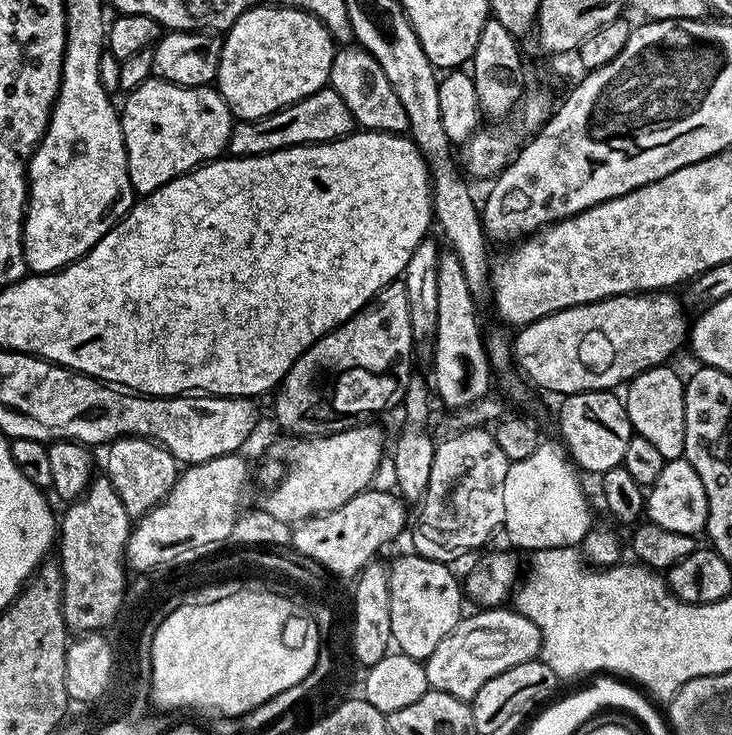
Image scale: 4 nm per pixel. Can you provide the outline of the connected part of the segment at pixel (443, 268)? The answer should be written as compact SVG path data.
M451 250L443 251L438 266L438 322L432 348L434 354L434 390L450 410L465 408L489 393L491 361L480 334L476 298L469 289L461 260Z

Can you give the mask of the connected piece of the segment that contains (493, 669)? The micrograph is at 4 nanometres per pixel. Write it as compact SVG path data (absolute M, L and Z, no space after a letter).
M501 606L476 610L473 616L461 618L454 630L434 646L434 654L423 661L423 666L429 689L454 694L454 698L470 702L490 678L498 678L498 674L510 670L510 666L530 662L539 655L538 626L511 607Z

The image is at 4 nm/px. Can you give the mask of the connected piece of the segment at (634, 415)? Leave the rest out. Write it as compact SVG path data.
M672 366L651 368L638 374L627 385L624 408L632 423L632 431L655 446L665 462L679 460L684 454L686 422L684 421L684 380Z

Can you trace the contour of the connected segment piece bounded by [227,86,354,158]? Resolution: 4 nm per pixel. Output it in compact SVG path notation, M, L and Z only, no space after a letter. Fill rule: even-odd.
M331 86L319 88L314 94L298 102L263 116L257 120L240 120L233 123L227 151L233 157L263 156L280 148L295 148L298 144L325 144L328 140L343 140L354 131L350 107Z

